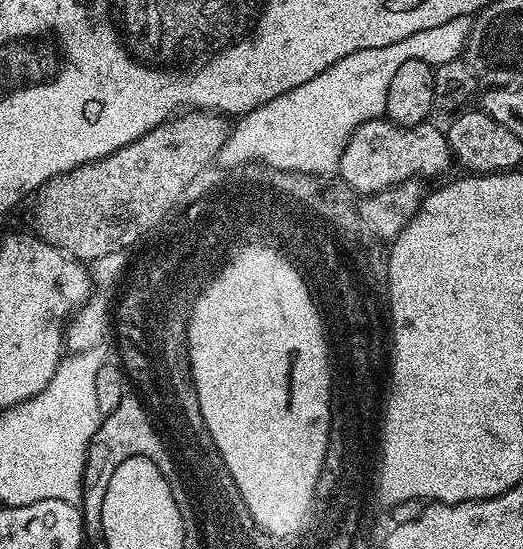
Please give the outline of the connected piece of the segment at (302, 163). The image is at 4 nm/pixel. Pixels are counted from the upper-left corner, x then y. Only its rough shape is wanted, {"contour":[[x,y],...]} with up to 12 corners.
{"contour":[[473,23],[364,48],[239,117],[217,165],[328,170],[385,115],[408,60],[462,58]]}

